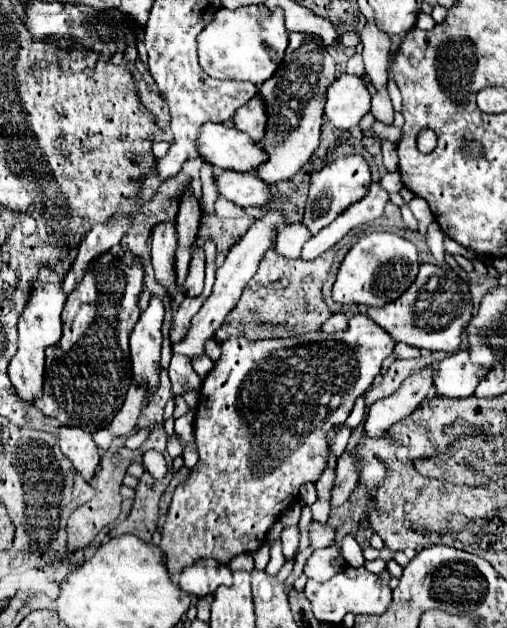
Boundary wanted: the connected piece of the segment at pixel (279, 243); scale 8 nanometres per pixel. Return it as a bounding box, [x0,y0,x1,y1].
[276,224,310,258]

